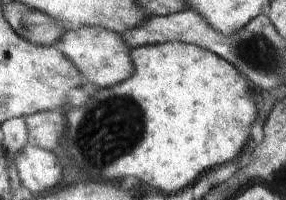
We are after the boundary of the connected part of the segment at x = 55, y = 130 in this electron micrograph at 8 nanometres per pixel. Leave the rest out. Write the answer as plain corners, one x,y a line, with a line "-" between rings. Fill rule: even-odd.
48,110
22,118
27,125
27,143
45,150
54,151
64,135
64,117

